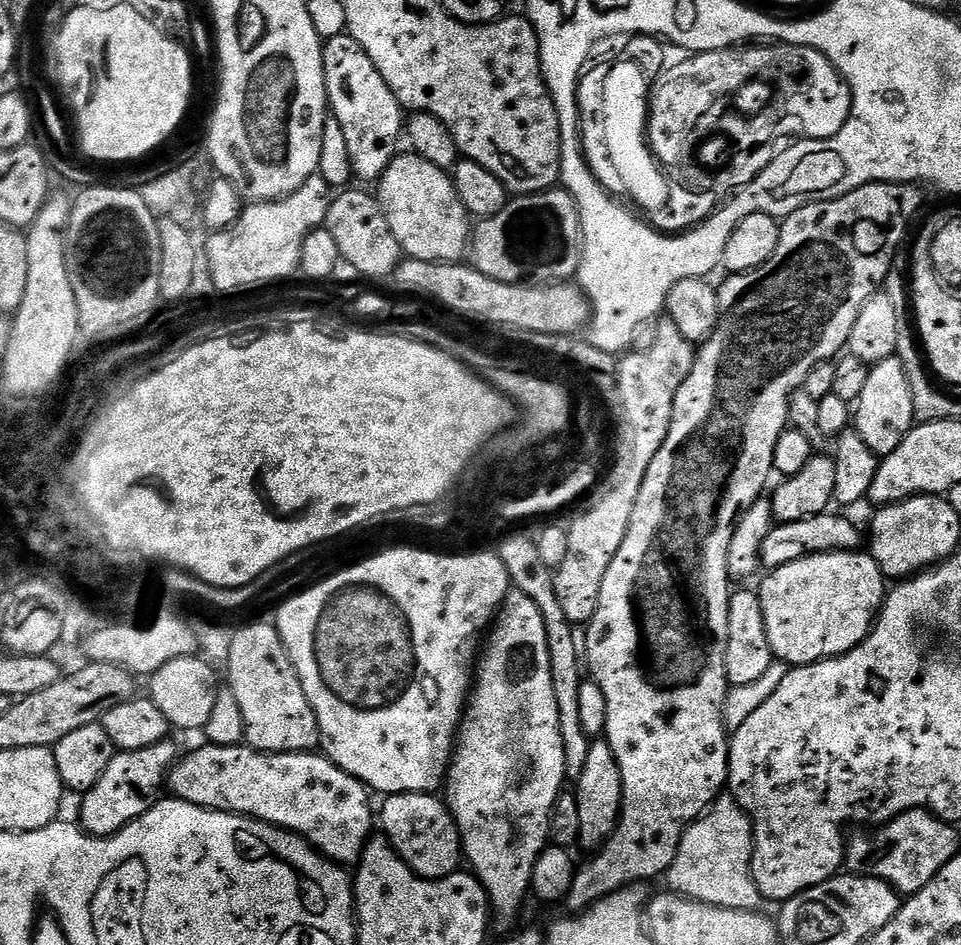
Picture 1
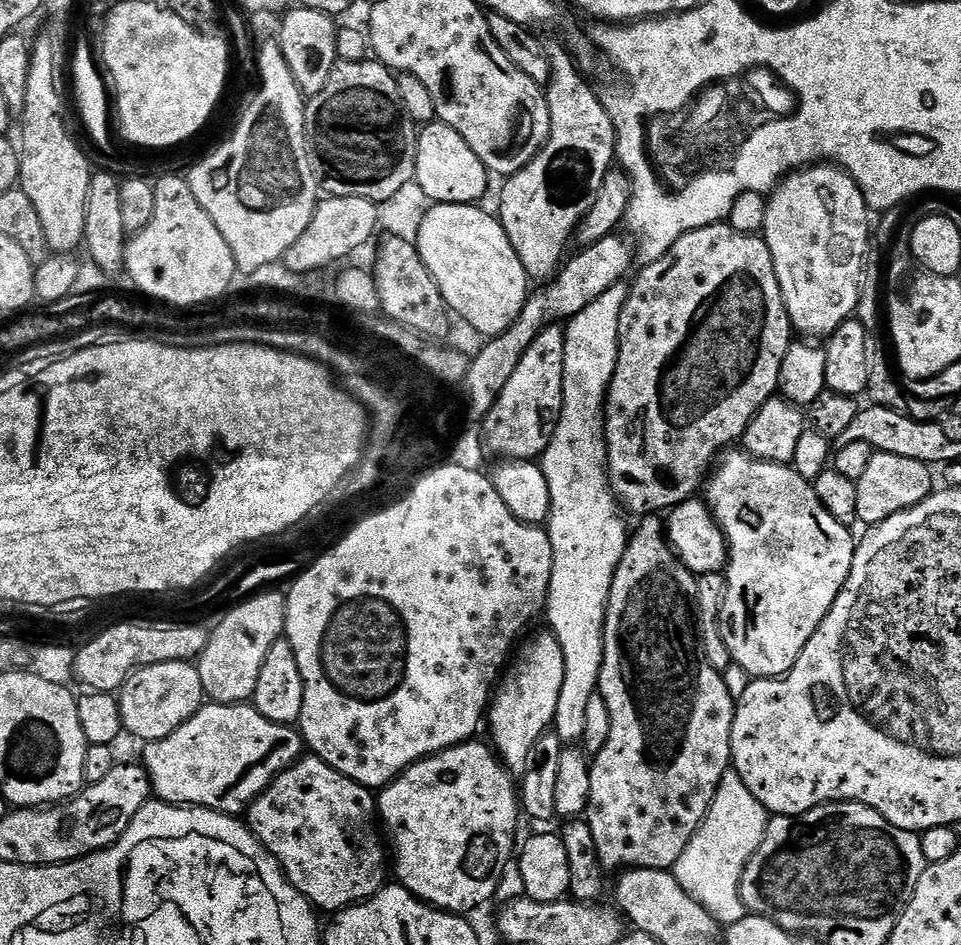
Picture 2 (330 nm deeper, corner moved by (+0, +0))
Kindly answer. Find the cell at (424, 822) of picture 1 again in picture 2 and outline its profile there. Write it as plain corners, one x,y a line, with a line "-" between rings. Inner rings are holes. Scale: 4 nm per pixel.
473,738
411,764
378,792
378,816
390,841
391,859
396,859
395,879
410,894
444,912
472,914
468,912
482,907
499,890
518,844
516,823
522,820
522,809
517,781
495,751
478,741

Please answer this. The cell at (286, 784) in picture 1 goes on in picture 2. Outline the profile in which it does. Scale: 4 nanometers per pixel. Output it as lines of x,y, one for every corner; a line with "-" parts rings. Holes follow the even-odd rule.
301,755
296,763
278,774
271,786
248,808
246,823
262,847
280,863
288,881
321,913
343,912
351,905
369,900
386,883
386,844
378,827
378,800
373,789
346,778
346,774
334,770
317,756

